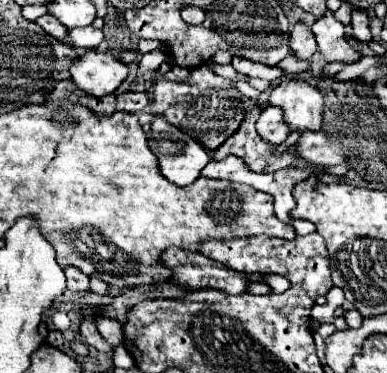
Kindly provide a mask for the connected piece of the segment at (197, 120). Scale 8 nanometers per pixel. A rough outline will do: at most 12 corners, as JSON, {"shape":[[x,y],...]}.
{"shape":[[156,80],[150,112],[218,150],[244,120],[232,80]]}

